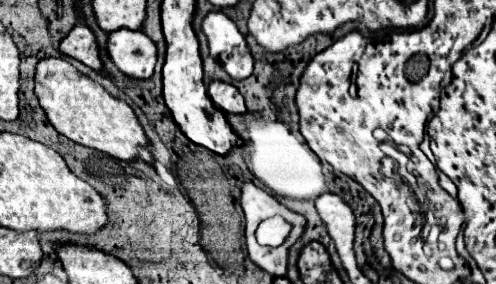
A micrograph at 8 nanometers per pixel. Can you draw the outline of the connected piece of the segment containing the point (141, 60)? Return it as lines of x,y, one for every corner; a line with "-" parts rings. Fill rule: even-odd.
120,28
108,34
108,54
116,68
136,80
148,80
156,66
156,44
142,30

